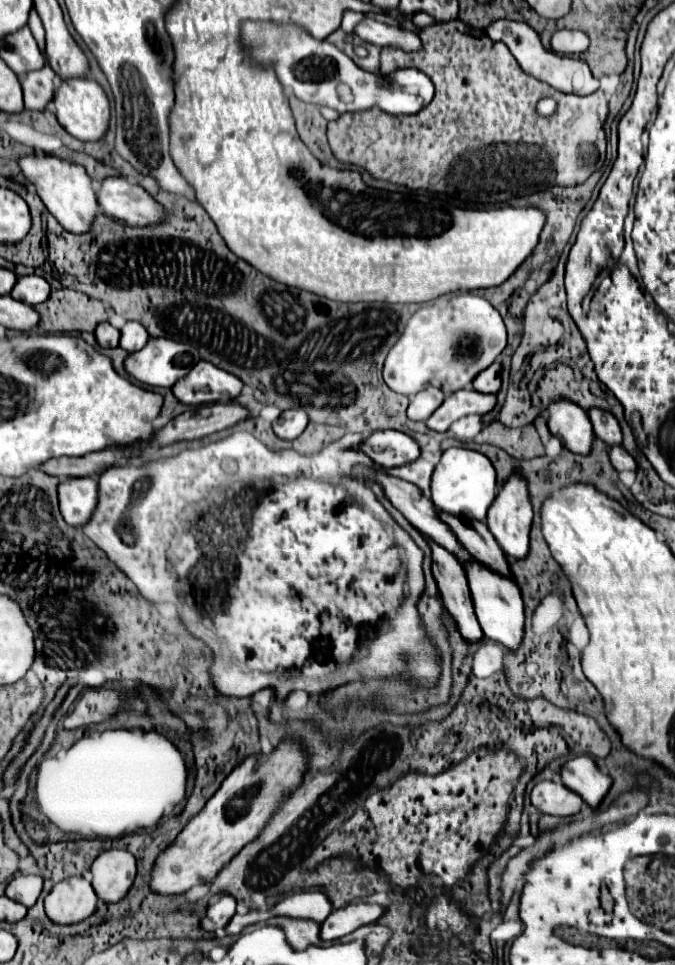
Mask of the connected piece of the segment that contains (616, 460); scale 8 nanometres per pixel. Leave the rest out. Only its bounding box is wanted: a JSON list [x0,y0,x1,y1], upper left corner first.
[610,447,638,473]

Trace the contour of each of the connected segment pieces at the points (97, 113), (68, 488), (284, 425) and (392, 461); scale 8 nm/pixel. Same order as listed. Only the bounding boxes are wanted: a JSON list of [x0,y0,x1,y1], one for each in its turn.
[[54,79,110,141],[58,477,98,527],[272,409,308,439],[358,431,420,467]]

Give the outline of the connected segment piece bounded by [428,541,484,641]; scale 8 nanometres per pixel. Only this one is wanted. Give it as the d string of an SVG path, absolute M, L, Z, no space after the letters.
M428 541L428 545L432 549L432 575L442 593L444 607L456 619L458 629L466 641L482 639L484 633L474 615L474 605L464 567L444 547L434 545L434 541Z

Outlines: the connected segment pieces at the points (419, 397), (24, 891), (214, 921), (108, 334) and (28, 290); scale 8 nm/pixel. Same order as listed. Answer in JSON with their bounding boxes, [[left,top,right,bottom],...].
[[408,387,444,421],[6,875,42,907],[200,897,236,933],[94,323,120,347],[10,275,52,305]]

